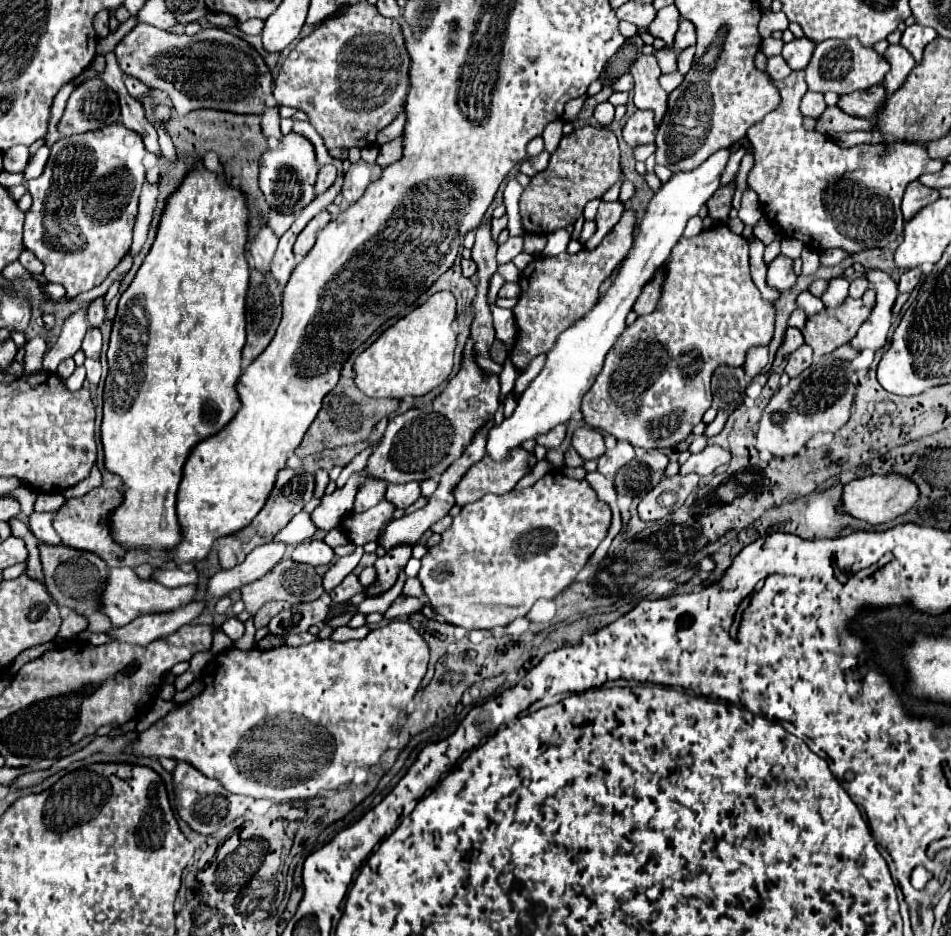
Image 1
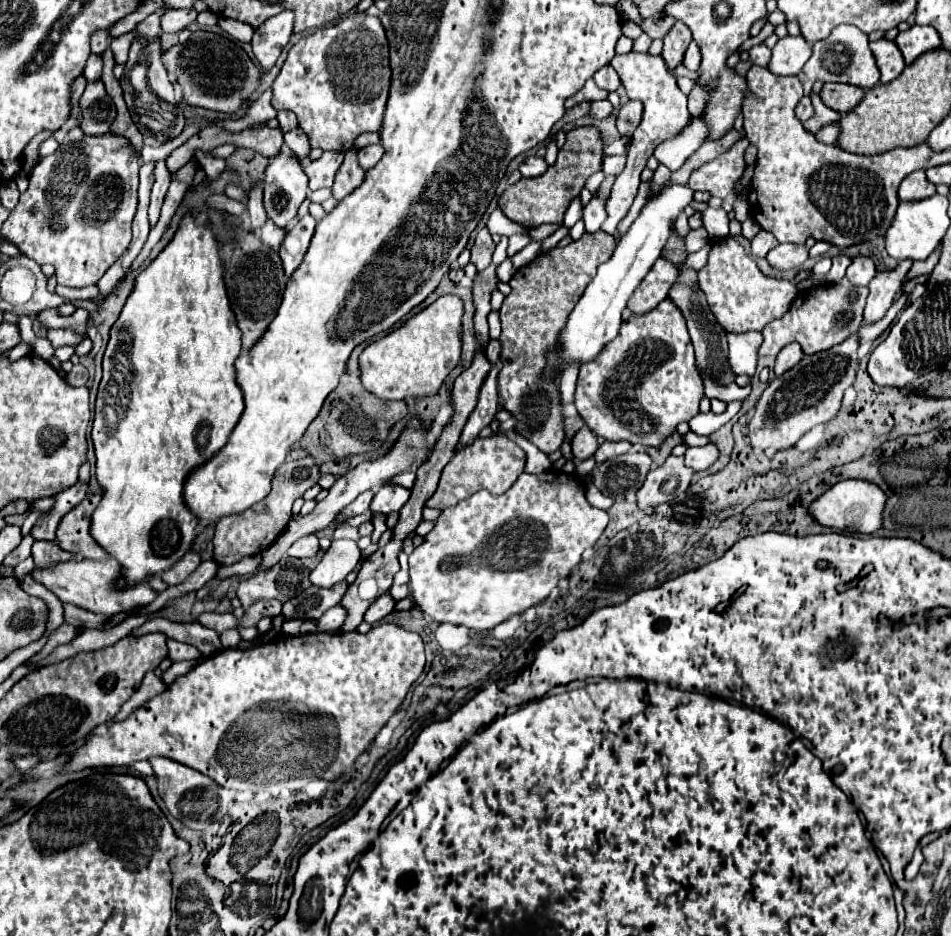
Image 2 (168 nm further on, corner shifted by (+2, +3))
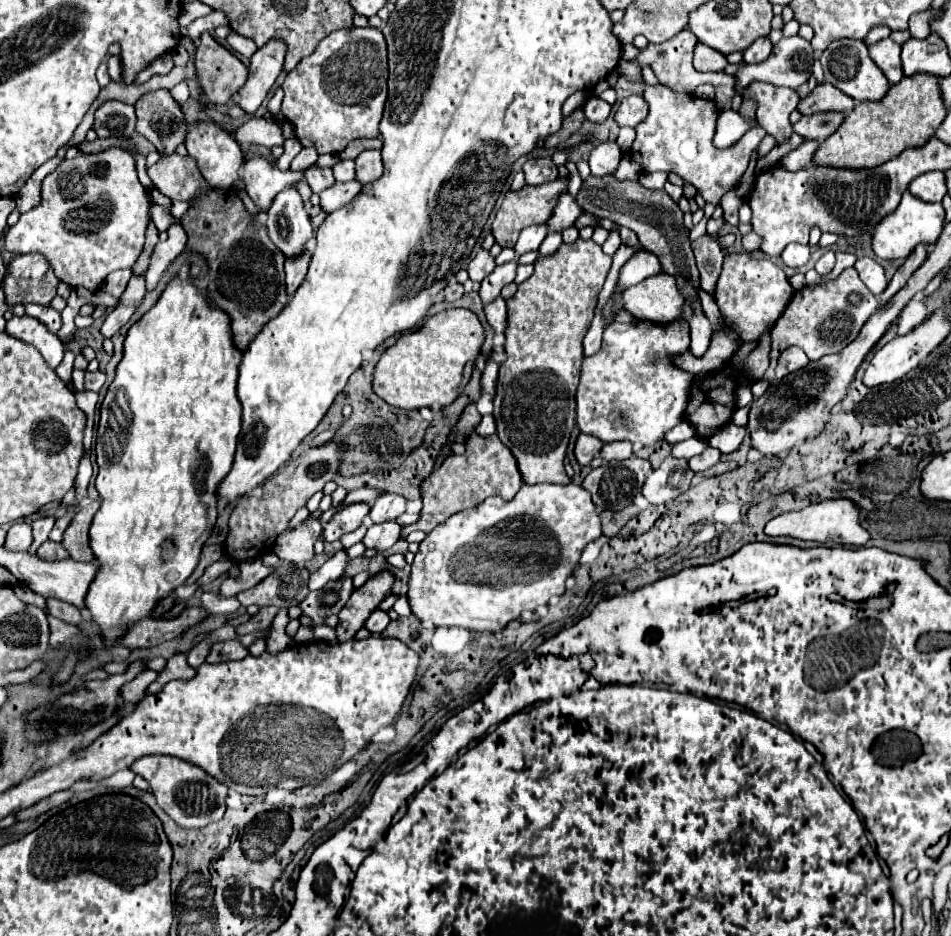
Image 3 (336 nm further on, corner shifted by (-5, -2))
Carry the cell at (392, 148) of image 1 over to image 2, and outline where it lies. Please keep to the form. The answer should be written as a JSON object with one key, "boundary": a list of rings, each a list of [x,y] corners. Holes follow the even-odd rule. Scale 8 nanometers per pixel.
{"boundary":[[[368,145],[358,151],[358,163],[360,167],[364,167],[364,171],[368,171],[380,161],[382,155],[384,155],[384,149],[380,145]]]}

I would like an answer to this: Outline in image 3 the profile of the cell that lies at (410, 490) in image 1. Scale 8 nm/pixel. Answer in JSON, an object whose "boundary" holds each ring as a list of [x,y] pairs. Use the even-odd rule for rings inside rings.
{"boundary":[[[383,494],[375,500],[369,516],[373,522],[389,522],[405,512],[407,498],[401,494]]]}

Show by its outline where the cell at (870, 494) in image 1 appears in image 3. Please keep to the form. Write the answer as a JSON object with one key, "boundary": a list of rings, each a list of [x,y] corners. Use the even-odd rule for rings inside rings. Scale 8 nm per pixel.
{"boundary":[[[849,498],[837,500],[823,500],[819,504],[811,504],[797,512],[785,512],[777,518],[769,520],[765,526],[769,536],[793,536],[801,540],[821,542],[821,544],[851,544],[851,546],[865,546],[871,538],[869,532],[861,526],[861,508]]]}

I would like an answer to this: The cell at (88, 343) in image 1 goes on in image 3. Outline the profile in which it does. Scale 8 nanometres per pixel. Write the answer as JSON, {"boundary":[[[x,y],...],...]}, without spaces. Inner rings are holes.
{"boundary":[[[27,304],[25,306],[27,310],[27,316],[31,318],[37,318],[39,322],[43,322],[47,326],[49,332],[57,334],[61,330],[61,312],[57,312],[55,308],[51,306],[37,306],[37,304]]]}

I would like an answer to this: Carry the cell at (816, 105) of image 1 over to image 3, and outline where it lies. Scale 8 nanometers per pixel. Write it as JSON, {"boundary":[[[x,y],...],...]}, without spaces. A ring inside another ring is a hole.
{"boundary":[[[823,112],[823,114],[813,114],[813,116],[801,116],[797,124],[793,124],[793,130],[807,138],[807,140],[825,140],[831,136],[843,122],[841,112]]]}

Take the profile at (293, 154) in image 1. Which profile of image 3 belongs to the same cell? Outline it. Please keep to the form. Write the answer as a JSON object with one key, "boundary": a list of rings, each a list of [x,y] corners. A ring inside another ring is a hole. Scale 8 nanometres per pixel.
{"boundary":[[[287,186],[283,192],[279,192],[279,196],[275,196],[271,208],[267,210],[265,226],[271,242],[285,256],[297,256],[303,252],[313,228],[303,198],[295,186]]]}

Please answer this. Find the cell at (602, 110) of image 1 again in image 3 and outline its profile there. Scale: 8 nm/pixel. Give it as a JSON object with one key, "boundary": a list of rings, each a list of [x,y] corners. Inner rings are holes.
{"boundary":[[[591,98],[591,100],[587,100],[583,110],[585,110],[585,116],[587,116],[589,122],[599,124],[599,122],[607,120],[607,116],[611,112],[611,106],[605,100],[601,100],[601,98]]]}

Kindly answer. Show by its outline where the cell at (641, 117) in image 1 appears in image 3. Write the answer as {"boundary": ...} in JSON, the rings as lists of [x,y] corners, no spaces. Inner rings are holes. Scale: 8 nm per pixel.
{"boundary":[[[629,96],[617,108],[615,122],[619,126],[631,126],[631,128],[635,128],[639,122],[645,120],[645,116],[647,116],[647,102],[641,96]]]}

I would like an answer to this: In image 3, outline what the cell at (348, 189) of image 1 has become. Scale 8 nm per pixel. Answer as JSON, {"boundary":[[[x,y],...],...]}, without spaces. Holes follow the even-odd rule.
{"boundary":[[[351,180],[351,182],[335,182],[331,188],[323,190],[319,196],[321,196],[321,208],[325,212],[333,212],[337,208],[343,208],[345,204],[349,204],[359,192],[361,192],[361,184],[357,180]]]}

